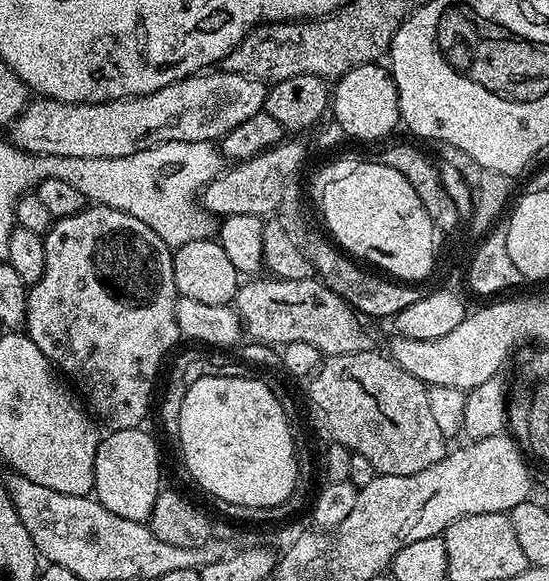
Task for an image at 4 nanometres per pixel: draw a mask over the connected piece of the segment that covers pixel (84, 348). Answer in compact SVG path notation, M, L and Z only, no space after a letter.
M96 204L86 205L84 210L75 212L75 216L56 219L43 237L47 264L43 268L41 279L28 287L27 320L23 327L24 333L29 335L31 341L39 348L39 352L43 352L43 356L47 356L47 360L52 362L54 367L74 387L77 385L81 389L80 397L87 403L88 409L98 419L101 417L109 425L110 431L136 430L144 423L141 421L149 414L149 401L153 398L153 381L156 380L157 373L161 370L161 361L164 360L165 353L181 338L175 320L175 308L179 295L175 288L175 276L173 275L173 250L163 240L159 240L159 236L155 232L151 232L151 228L147 228L147 224L143 224L143 220L135 220L135 216L122 210Z

